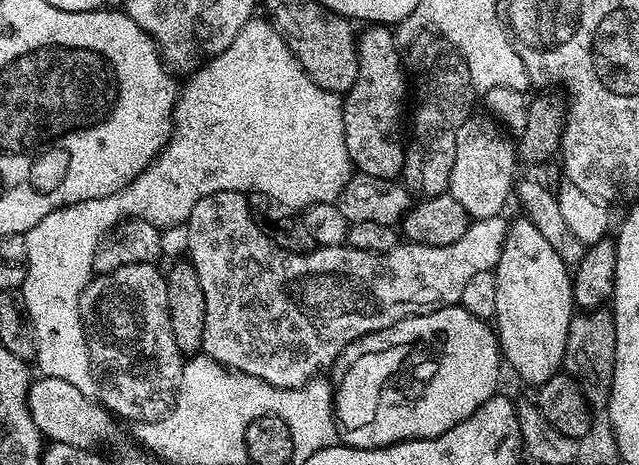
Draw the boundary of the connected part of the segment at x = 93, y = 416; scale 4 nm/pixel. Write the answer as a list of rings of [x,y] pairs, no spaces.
[[[42,376],[31,383],[26,394],[26,405],[30,407],[32,420],[47,441],[68,442],[68,446],[93,449],[102,446],[117,434],[115,417],[102,407],[97,399],[86,396],[72,382],[60,378]]]

